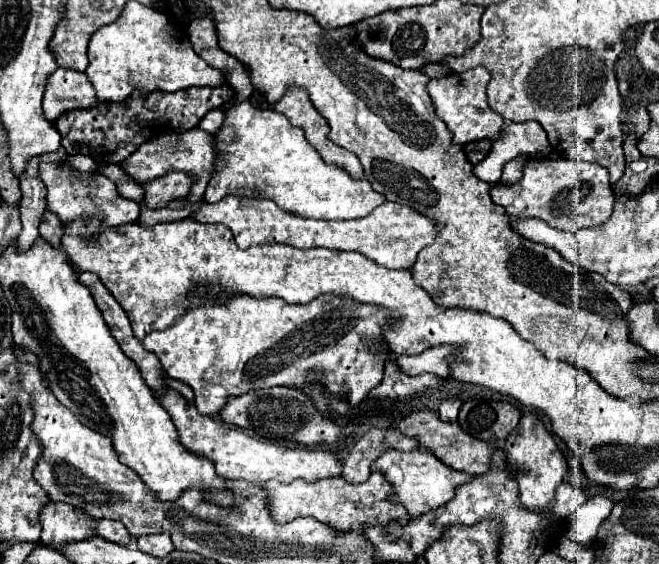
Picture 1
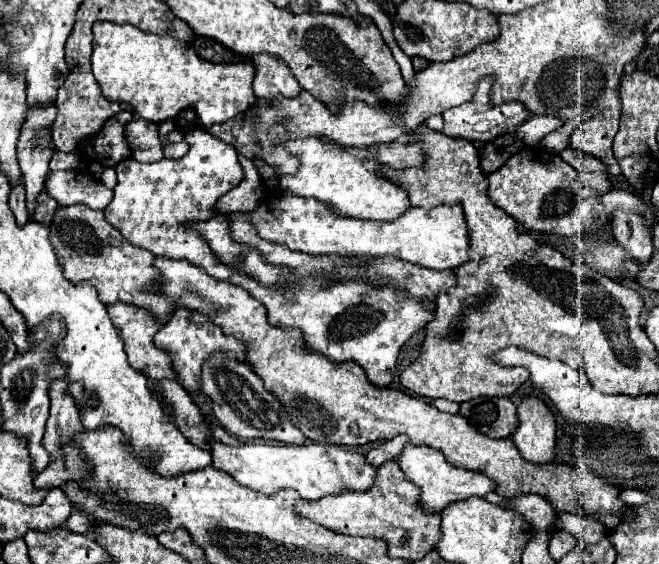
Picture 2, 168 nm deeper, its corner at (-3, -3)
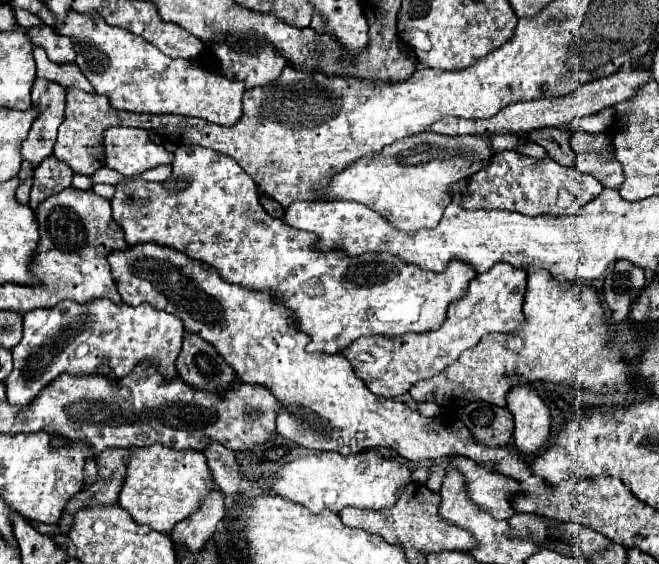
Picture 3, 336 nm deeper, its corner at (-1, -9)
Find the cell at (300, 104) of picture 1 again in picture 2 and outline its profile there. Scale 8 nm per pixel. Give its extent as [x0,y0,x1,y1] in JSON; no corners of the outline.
[253,54,303,102]

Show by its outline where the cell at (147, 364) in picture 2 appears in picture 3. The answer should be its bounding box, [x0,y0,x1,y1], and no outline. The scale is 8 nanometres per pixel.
[5,298,185,408]

